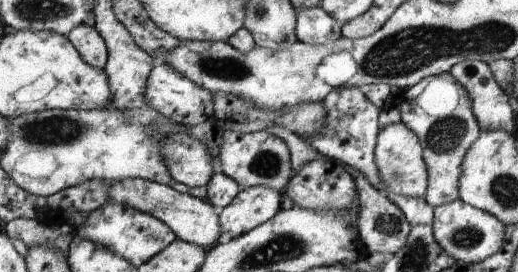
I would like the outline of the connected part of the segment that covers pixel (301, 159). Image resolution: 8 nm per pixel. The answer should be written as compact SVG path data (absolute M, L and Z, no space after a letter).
M272 126L264 130L276 137L280 137L288 145L288 149L290 149L290 163L292 163L294 173L298 173L304 165L308 165L308 163L312 163L316 159L328 159L320 151L314 149L312 145L307 144L302 138L299 138L284 127Z

